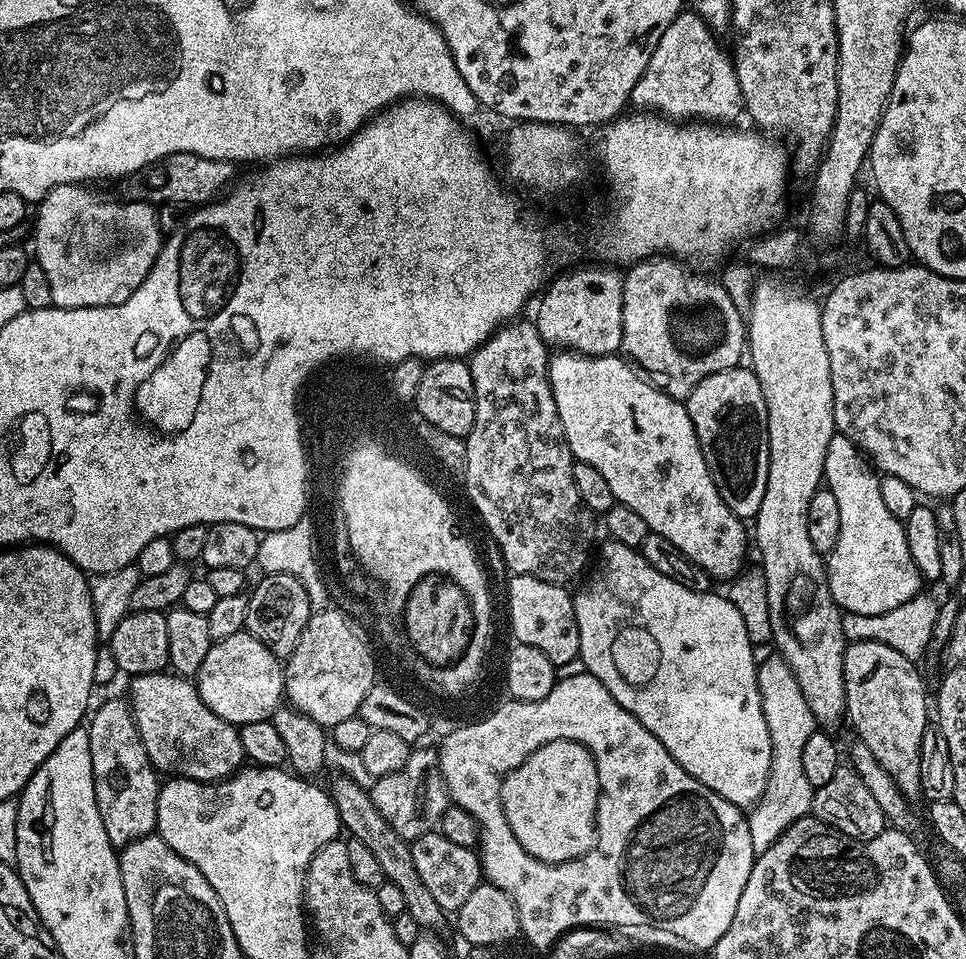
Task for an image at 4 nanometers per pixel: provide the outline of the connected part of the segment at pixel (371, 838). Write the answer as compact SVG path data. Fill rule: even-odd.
M336 774L331 778L332 785L327 785L326 791L338 810L343 831L349 832L347 835L351 839L364 843L370 849L370 854L374 854L378 866L382 866L385 881L393 883L402 890L405 911L410 914L410 918L414 918L414 922L418 922L425 929L436 930L436 927L446 919L446 913L442 906L438 906L438 901L430 895L430 890L418 875L418 869L414 867L411 843L403 840L394 830L394 826L390 826L386 818L382 818L378 806L374 806L369 789L358 785L353 778L348 776Z

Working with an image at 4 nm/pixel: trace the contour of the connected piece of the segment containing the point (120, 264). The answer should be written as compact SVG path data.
M57 183L55 188L49 188L39 201L40 209L34 212L34 260L42 266L42 270L46 270L52 303L58 308L105 308L126 302L126 298L144 284L146 274L150 274L160 253L160 220L156 217L157 209L151 203L128 198L123 204L120 200L107 200L90 189L83 184Z

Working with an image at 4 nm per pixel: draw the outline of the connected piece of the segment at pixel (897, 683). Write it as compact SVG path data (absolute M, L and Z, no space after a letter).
M853 640L847 645L844 656L845 710L846 720L856 731L855 739L870 749L878 766L890 774L910 802L921 799L919 782L920 747L923 734L930 726L930 696L924 693L924 680L917 665L906 654L898 654L894 646L869 640Z

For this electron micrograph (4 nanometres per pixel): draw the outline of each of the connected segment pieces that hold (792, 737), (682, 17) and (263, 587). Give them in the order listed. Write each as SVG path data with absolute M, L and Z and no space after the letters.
M773 654L759 661L756 681L762 698L762 714L766 714L766 730L770 730L770 776L766 778L762 798L752 805L746 816L750 826L750 846L759 854L770 850L791 824L811 813L814 790L802 770L802 749L818 725L794 671L781 655Z
M691 10L681 11L679 16L666 26L666 34L658 38L658 46L654 54L650 54L650 62L638 78L638 86L634 86L631 103L637 104L637 109L647 110L652 114L659 114L665 118L671 118L676 122L715 122L720 126L728 126L742 116L744 112L744 99L738 86L736 77L736 65L732 63L729 53L720 49L708 23L702 17Z
M270 573L260 578L256 589L247 593L248 609L245 612L244 628L251 636L258 638L266 650L287 658L294 646L298 646L298 638L313 614L310 598L303 583L291 574Z

